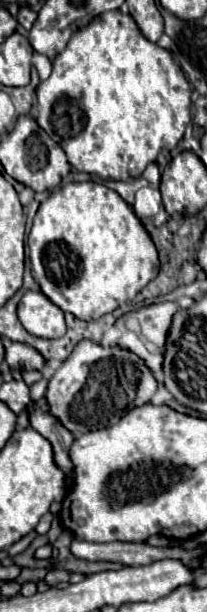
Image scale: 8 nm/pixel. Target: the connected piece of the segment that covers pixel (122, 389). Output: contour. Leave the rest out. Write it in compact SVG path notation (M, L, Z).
M81 340L63 366L53 374L47 388L51 414L75 436L113 426L133 408L149 404L157 392L157 380L149 366L125 348L103 348L91 340Z

